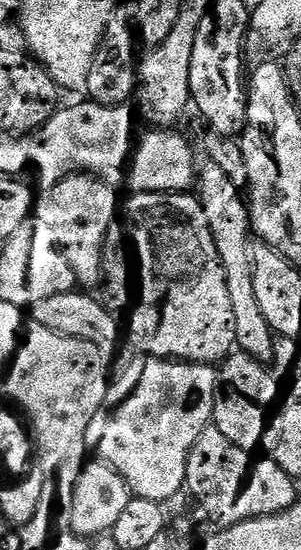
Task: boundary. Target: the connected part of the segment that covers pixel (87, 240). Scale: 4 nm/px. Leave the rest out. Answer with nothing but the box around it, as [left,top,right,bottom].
[34,173,118,291]

